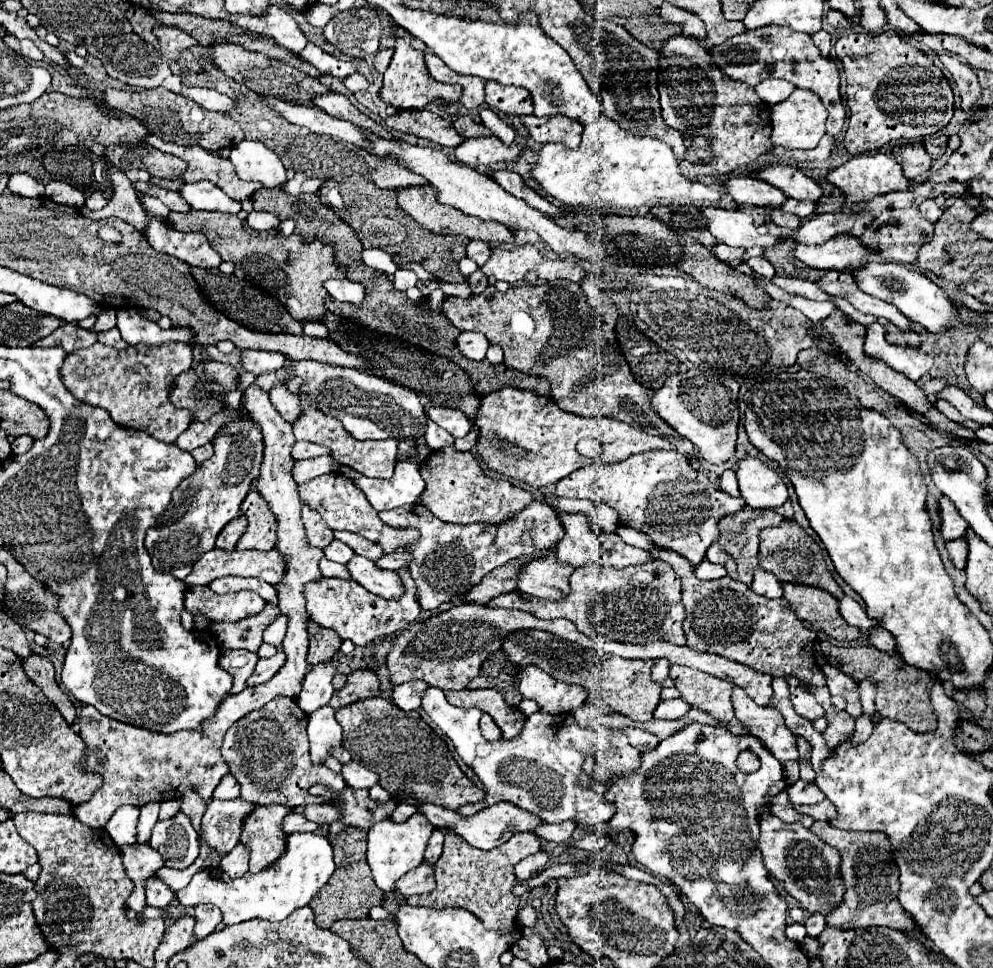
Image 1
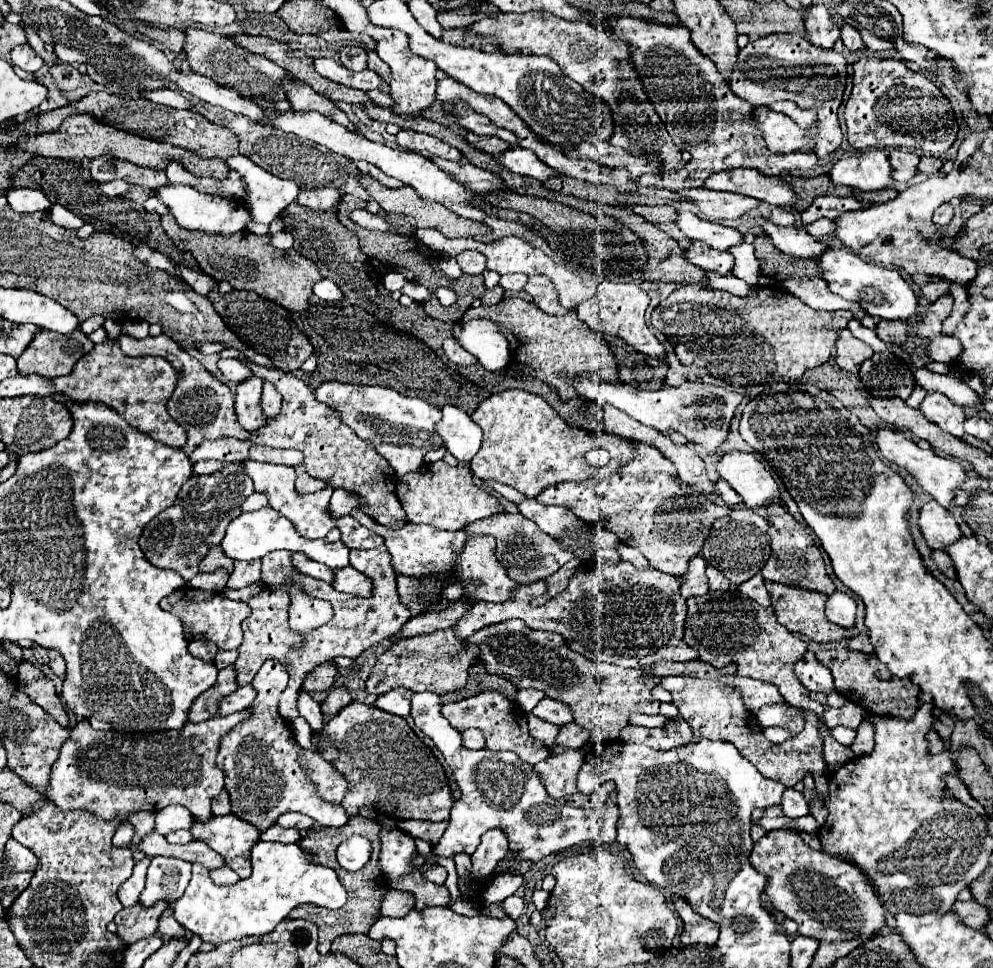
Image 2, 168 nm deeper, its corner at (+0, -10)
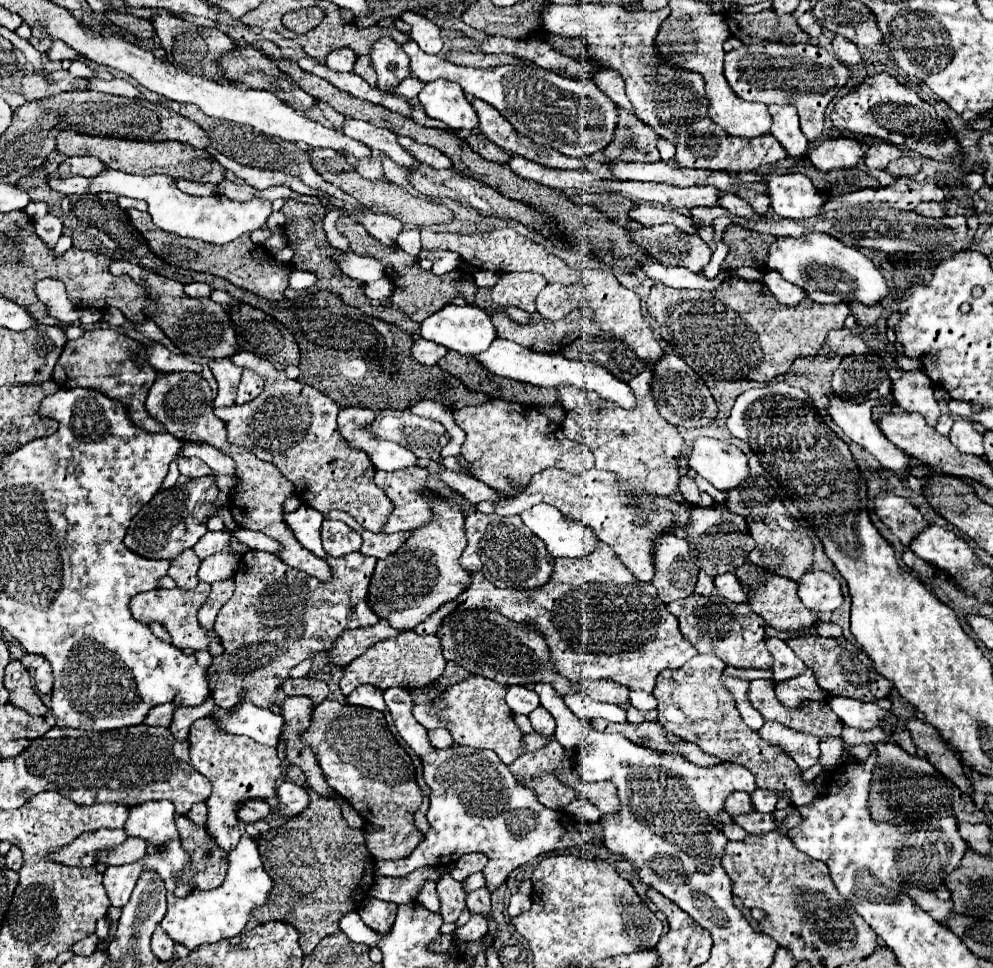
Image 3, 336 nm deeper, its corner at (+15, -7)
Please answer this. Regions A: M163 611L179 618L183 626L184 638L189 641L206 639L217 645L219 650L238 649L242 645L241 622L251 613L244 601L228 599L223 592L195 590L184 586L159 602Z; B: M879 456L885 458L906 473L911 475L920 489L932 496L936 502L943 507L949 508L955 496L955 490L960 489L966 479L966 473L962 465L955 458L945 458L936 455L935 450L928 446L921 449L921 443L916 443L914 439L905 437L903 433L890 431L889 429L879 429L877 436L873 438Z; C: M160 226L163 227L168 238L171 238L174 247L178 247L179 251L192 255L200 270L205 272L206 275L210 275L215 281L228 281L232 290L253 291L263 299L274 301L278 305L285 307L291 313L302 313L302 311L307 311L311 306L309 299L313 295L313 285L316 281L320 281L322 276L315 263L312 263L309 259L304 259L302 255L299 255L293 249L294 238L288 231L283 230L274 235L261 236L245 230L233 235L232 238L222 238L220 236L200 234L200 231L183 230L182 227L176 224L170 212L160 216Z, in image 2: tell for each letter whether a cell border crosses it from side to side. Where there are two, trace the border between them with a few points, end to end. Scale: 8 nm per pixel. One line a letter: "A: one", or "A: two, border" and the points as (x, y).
A: one
B: one
C: two, border (270, 236), (268, 242), (276, 248), (292, 248)

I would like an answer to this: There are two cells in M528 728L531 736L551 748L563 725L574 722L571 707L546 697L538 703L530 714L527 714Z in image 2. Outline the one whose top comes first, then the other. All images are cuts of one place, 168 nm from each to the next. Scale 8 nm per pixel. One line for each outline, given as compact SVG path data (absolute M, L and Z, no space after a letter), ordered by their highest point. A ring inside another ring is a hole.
M550 697L542 699L531 713L559 728L574 722L571 707Z
M532 713L527 714L527 720L531 736L539 739L539 741L542 741L549 748L555 746L555 738L559 733L559 727L543 721L543 719L539 719L539 717L532 715Z

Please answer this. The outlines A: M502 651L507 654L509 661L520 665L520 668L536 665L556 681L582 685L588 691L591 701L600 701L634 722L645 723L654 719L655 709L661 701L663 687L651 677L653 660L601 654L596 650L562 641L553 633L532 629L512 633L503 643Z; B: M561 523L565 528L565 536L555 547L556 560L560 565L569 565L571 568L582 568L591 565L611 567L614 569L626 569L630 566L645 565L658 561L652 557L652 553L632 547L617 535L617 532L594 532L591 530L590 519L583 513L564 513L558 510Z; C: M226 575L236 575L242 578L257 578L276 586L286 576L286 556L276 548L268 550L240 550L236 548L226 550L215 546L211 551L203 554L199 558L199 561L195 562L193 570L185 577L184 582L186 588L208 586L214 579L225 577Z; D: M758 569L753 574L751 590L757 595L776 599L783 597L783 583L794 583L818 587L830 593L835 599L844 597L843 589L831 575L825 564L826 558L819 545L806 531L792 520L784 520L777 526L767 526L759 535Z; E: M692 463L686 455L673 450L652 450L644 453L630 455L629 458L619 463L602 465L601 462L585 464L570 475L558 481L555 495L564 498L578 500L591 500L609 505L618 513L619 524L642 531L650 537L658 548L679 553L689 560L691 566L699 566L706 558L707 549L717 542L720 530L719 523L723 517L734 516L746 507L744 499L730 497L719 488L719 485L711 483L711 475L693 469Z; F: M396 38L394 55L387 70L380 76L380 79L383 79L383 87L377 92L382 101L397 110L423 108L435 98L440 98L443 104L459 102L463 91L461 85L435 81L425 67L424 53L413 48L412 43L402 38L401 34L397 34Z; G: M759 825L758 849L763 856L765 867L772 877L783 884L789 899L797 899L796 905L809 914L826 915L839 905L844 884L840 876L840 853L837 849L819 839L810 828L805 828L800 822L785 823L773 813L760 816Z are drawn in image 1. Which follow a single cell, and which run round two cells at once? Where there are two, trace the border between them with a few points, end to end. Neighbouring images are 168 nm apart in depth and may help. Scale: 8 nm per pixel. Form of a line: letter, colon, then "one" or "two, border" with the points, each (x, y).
A: one
B: one
C: one
D: two, border (759, 568), (764, 568), (771, 572), (782, 583)
E: one
F: one
G: one

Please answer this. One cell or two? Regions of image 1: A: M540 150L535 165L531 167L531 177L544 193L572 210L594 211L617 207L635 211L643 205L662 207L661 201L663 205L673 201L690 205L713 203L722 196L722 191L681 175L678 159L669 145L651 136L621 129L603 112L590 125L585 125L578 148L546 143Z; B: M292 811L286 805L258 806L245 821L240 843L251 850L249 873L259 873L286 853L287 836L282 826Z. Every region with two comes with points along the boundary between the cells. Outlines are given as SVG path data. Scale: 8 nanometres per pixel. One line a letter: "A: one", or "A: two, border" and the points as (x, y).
A: one
B: one

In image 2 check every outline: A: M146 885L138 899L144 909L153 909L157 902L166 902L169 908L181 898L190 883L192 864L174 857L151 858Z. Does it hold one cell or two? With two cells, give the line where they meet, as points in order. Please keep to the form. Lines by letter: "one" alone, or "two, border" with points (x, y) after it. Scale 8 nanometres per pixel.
A: one

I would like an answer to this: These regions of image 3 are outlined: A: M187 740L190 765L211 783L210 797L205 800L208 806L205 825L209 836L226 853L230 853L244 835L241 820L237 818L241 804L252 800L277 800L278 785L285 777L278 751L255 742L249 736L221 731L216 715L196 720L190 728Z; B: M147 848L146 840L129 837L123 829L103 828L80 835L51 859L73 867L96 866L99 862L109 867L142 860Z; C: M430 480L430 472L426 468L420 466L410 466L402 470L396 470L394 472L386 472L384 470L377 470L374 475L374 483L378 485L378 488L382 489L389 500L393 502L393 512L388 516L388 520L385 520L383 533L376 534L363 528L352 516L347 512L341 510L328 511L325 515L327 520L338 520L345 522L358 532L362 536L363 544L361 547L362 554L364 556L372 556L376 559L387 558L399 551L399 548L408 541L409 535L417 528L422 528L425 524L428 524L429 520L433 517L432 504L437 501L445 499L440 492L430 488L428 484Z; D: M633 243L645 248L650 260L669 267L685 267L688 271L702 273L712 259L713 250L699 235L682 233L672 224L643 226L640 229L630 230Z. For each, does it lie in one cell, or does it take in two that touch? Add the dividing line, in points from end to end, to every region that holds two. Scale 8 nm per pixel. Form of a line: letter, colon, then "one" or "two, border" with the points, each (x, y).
A: one
B: two, border (128, 836), (116, 847), (101, 850), (97, 854), (97, 862)
C: two, border (411, 531), (401, 530), (383, 533)
D: one

